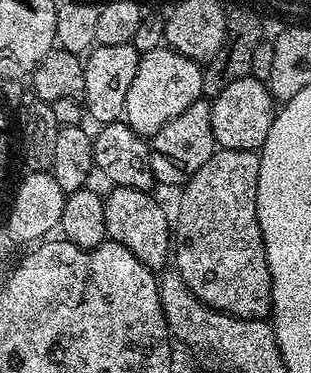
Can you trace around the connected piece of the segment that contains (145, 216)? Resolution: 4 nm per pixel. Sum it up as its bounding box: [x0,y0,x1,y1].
[104,186,172,271]

